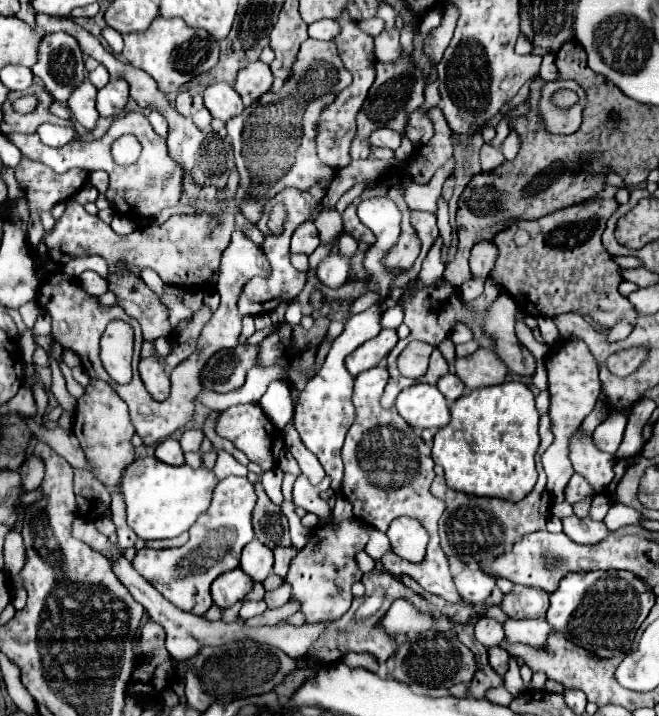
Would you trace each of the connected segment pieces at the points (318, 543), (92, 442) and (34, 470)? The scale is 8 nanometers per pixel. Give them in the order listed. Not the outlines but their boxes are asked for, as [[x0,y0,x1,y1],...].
[[285,520,367,622],[73,380,135,488],[21,454,45,490]]

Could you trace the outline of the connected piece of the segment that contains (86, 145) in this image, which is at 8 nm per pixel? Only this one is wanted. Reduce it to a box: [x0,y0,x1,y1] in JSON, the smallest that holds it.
[7,112,181,220]

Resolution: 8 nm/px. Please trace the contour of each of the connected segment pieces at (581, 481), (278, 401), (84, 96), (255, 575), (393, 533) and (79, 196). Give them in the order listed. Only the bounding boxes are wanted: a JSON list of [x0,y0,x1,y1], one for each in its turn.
[[565,474,599,504],[259,380,293,428],[67,76,99,130],[239,538,273,582],[387,518,429,563],[73,184,99,204]]

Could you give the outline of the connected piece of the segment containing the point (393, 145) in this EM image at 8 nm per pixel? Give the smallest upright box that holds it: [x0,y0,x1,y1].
[369,128,401,150]

